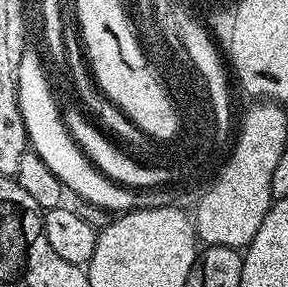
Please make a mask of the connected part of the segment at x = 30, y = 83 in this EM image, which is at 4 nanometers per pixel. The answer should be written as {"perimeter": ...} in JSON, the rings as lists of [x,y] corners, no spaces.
{"perimeter":[[[30,51],[23,52],[20,59],[20,71],[18,72],[18,106],[26,124],[26,136],[29,148],[33,152],[38,153],[40,159],[44,159],[44,163],[48,163],[48,167],[52,167],[52,172],[57,175],[67,190],[73,196],[75,193],[78,196],[76,198],[81,199],[83,202],[90,202],[111,211],[130,211],[135,206],[149,207],[151,209],[163,208],[165,199],[159,194],[157,189],[143,191],[138,198],[130,197],[130,193],[122,193],[122,189],[114,189],[114,185],[106,185],[106,181],[102,181],[102,177],[98,177],[98,174],[94,173],[94,169],[90,169],[90,165],[86,164],[86,161],[83,161],[82,157],[78,156],[78,149],[74,149],[74,145],[70,145],[70,137],[66,137],[66,133],[62,133],[62,125],[58,125],[58,113],[54,113],[54,101],[50,101],[52,81],[43,66],[41,56],[37,52],[34,53],[30,53]]]}

